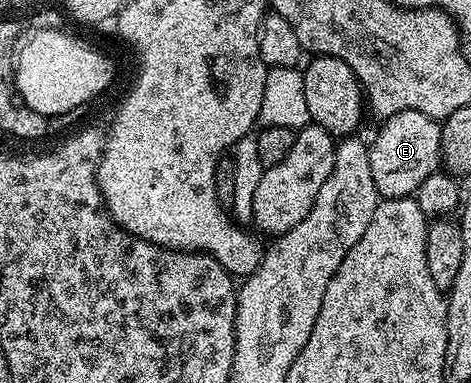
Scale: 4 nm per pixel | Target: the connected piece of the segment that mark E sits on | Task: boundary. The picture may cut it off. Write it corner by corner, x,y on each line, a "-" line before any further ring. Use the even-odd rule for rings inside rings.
402,110
387,117
381,124
384,125
377,130
376,137
368,144
370,178
374,178
374,186
379,190
381,197
412,196
416,189
422,186
422,182
426,182
426,178
430,178
430,174
434,174
441,167
441,125
418,110

